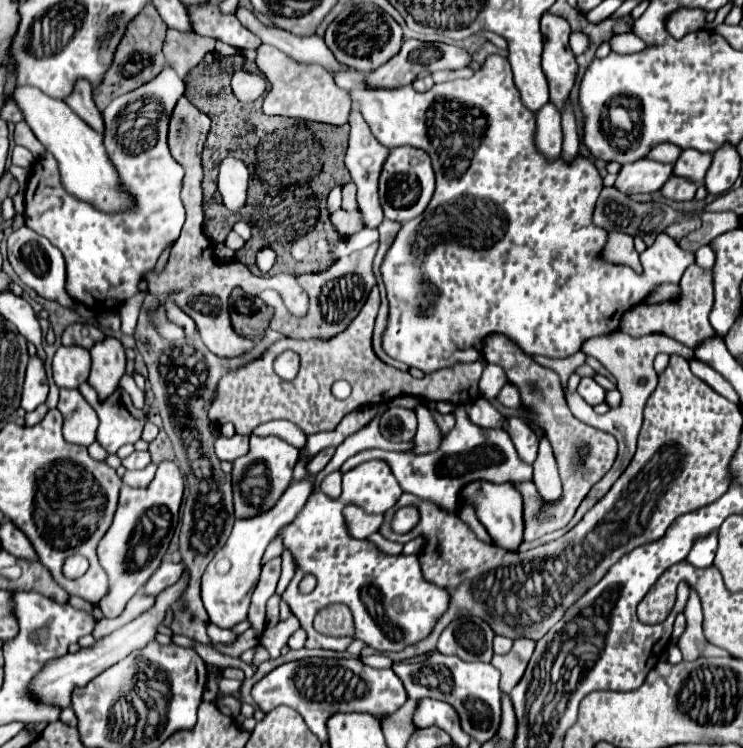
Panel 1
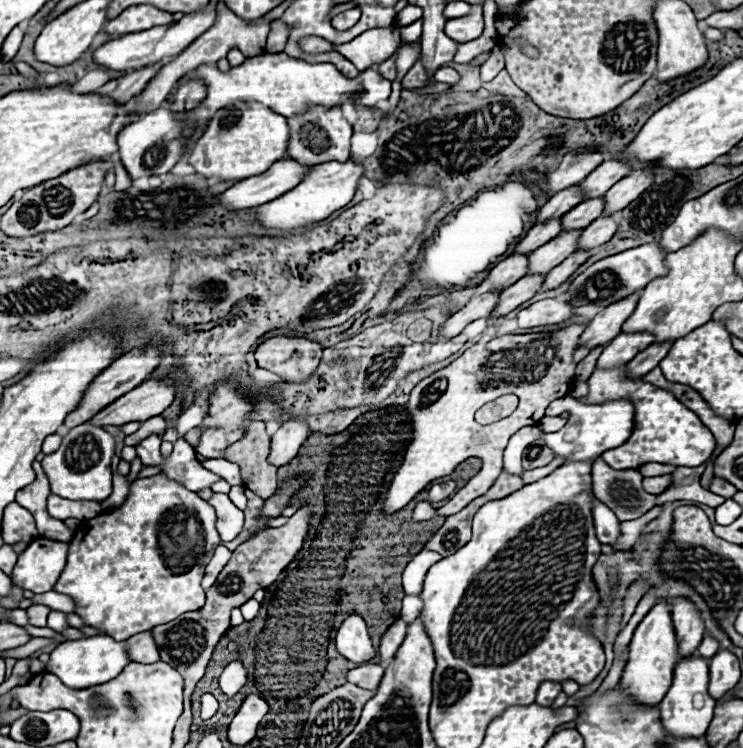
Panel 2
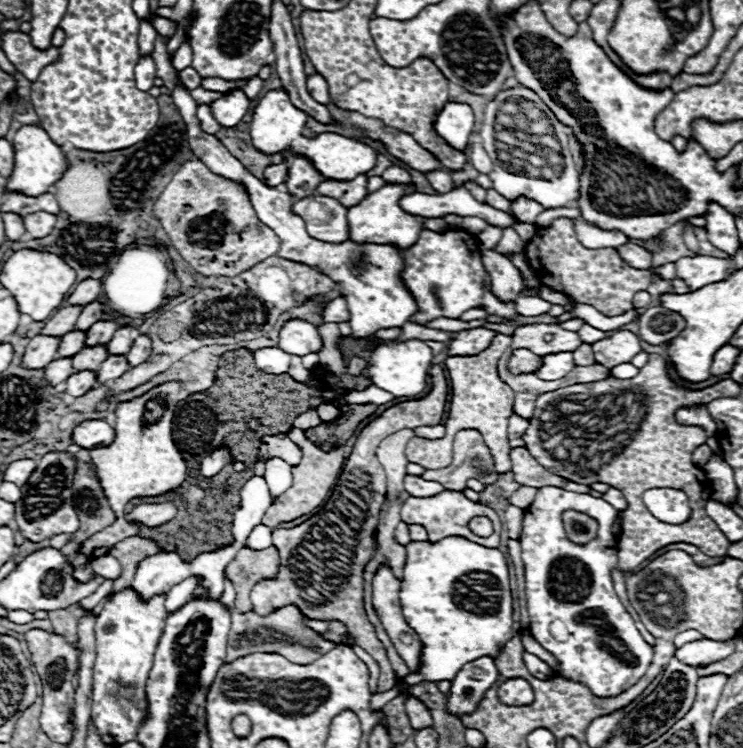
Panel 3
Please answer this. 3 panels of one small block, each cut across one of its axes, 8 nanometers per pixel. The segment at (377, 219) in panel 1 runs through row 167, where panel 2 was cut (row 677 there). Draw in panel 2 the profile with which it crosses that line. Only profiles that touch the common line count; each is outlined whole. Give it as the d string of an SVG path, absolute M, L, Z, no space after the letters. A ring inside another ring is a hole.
M366 662L366 664L358 666L358 668L348 670L346 680L356 684L356 686L360 686L360 688L364 688L364 690L376 690L380 680L382 680L382 676L384 676L384 668L382 666Z

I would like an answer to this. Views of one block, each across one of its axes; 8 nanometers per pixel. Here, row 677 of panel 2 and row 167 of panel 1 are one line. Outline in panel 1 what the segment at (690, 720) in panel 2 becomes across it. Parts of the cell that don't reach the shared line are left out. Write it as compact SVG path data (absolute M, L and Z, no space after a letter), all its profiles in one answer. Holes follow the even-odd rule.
M690 148L690 150L684 150L676 160L674 174L700 184L710 168L710 162L712 162L712 156L706 156L706 152L694 152L694 148Z

